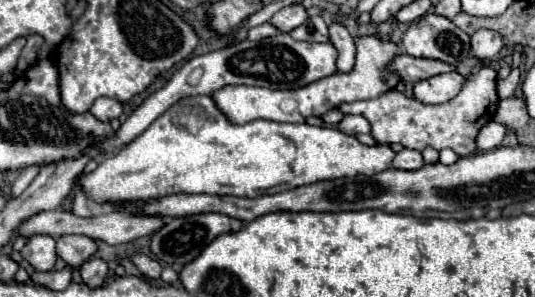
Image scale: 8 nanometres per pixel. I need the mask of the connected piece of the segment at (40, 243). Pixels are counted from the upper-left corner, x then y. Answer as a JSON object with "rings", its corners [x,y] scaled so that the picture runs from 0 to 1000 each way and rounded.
{"rings":[[[60,795],[45,835],[41,862],[49,882],[56,882],[67,909],[101,909],[105,889],[105,835],[101,835],[101,801],[93,795]]]}

